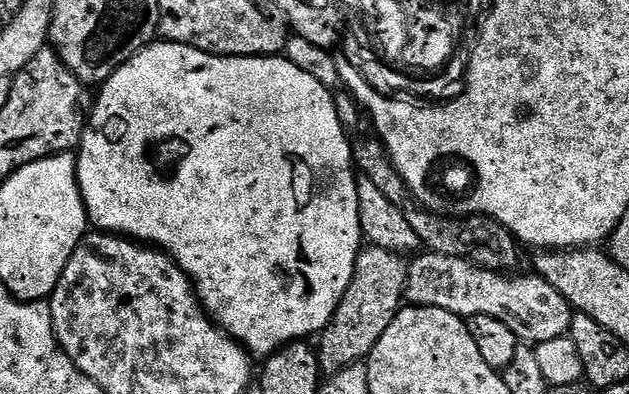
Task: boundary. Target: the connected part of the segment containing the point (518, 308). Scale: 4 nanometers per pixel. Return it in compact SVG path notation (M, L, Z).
M429 251L419 252L413 260L409 262L405 295L405 300L411 306L419 309L443 309L463 319L492 315L492 319L500 319L504 327L511 329L518 336L519 342L532 346L569 334L575 310L564 299L564 295L560 295L560 291L556 291L556 287L552 287L552 283L548 283L543 277L514 277L518 275L484 269L467 261L465 257Z

